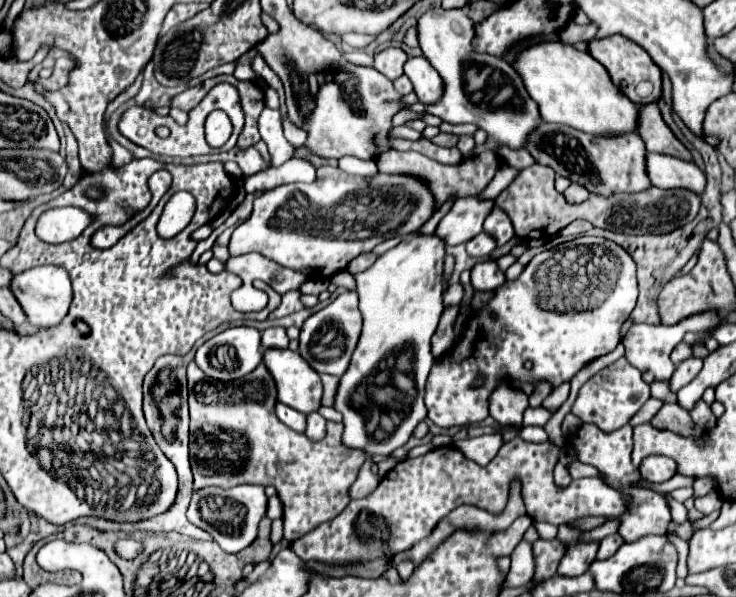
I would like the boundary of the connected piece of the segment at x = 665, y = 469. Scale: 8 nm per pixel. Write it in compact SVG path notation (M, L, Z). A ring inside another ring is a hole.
M652 454L644 458L644 462L640 464L640 474L648 482L666 482L676 474L676 462L672 462L670 458Z

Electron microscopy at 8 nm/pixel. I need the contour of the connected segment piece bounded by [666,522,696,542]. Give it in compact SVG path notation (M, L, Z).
M670 522L670 526L668 526L668 532L666 534L676 534L678 538L682 538L682 540L686 540L686 542L690 542L690 538L692 538L692 534L694 534L696 530L694 530L694 526L690 524L690 522L684 522L684 526L676 526L674 522Z

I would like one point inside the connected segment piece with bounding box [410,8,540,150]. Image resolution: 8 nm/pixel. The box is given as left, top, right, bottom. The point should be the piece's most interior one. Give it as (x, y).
(481, 89)

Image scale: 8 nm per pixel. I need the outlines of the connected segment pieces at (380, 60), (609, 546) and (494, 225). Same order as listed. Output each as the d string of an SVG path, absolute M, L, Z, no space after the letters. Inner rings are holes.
M384 48L374 56L374 68L384 74L388 80L396 80L402 76L402 66L406 64L408 56L402 48Z
M612 534L612 536L606 536L600 540L600 546L598 546L598 554L596 554L596 560L604 560L604 558L610 558L622 544L624 540L620 538L620 534Z
M494 206L492 214L488 214L488 218L484 220L484 232L494 236L498 240L498 246L506 244L514 236L514 228L512 228L510 218L498 206Z

